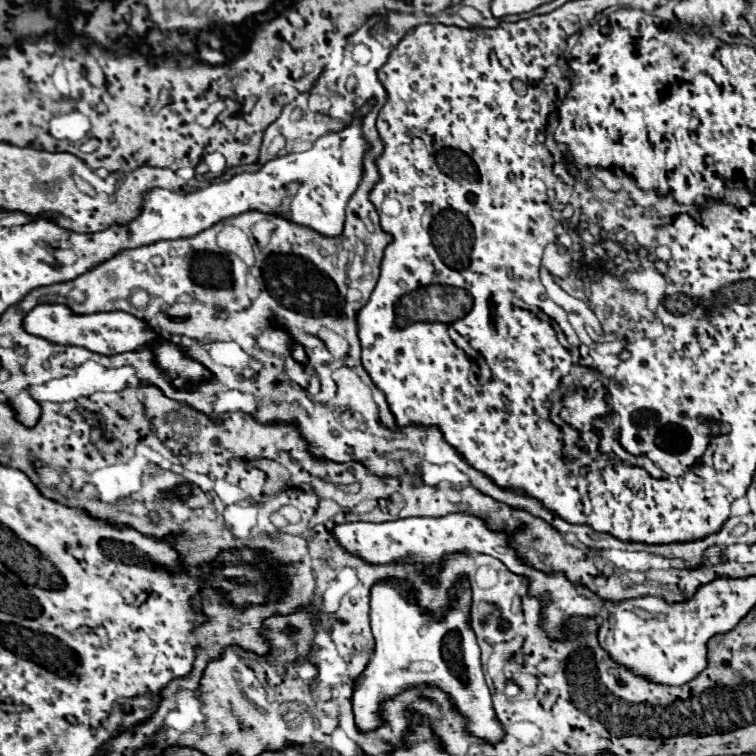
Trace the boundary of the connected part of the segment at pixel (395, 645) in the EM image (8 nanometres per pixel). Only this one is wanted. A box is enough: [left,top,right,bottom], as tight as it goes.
[352,580,506,744]

